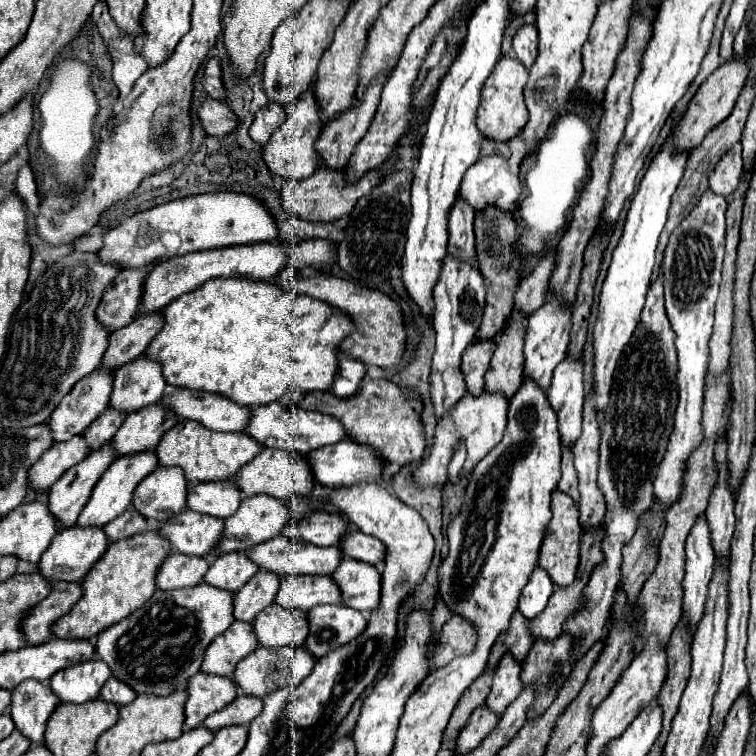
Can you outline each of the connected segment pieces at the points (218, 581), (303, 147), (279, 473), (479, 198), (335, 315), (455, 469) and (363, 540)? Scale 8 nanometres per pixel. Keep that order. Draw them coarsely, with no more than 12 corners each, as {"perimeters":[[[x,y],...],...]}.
{"perimeters":[[[245,552],[221,554],[203,582],[237,592],[259,568]],[[313,90],[263,146],[273,176],[305,180],[319,168],[321,120]],[[263,448],[233,478],[243,496],[287,500],[315,486],[307,460]],[[501,156],[475,162],[459,198],[475,212],[511,212],[521,180]],[[207,280],[161,312],[165,382],[249,408],[329,390],[321,300]],[[465,446],[457,448],[449,464],[449,476],[457,478],[465,464]],[[359,530],[339,544],[343,554],[375,564],[385,558],[385,546]]]}

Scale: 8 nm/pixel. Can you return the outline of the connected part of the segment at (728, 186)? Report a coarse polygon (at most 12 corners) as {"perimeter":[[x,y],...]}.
{"perimeter":[[741,144],[721,156],[711,192],[727,198],[743,174]]}

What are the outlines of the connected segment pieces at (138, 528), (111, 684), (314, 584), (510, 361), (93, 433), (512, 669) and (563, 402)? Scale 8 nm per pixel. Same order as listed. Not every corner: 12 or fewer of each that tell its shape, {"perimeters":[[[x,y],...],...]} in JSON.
{"perimeters":[[[127,508],[103,528],[109,544],[143,534],[145,518]],[[113,676],[103,684],[99,698],[117,706],[133,702],[135,694]],[[283,576],[275,602],[341,604],[331,576]],[[523,320],[499,338],[485,390],[511,400],[523,382]],[[107,408],[85,432],[89,452],[101,448],[123,424]],[[503,656],[485,706],[501,716],[521,694],[521,664]],[[567,356],[547,390],[561,444],[581,436],[583,362]]]}

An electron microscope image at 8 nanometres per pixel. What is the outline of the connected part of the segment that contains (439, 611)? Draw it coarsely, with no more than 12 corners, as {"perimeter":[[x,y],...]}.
{"perimeter":[[437,602],[433,614],[435,632],[453,616],[443,602]]}

